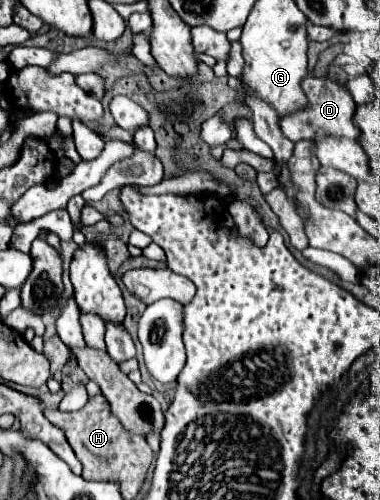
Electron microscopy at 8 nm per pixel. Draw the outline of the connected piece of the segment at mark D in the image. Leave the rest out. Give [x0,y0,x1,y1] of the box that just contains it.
[281,75,359,143]

